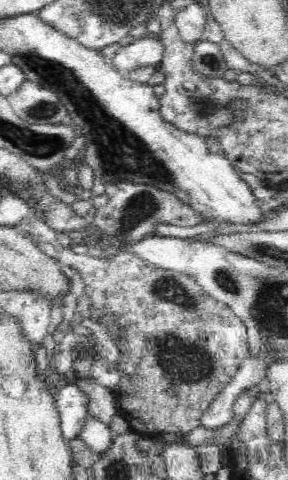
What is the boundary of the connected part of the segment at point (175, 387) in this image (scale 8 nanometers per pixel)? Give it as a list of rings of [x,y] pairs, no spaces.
[[[34,213],[22,217],[17,225],[44,253],[81,274],[84,292],[92,302],[89,320],[100,325],[108,320],[112,327],[122,329],[120,336],[113,340],[120,372],[120,382],[112,391],[115,412],[128,422],[132,430],[145,436],[164,433],[186,435],[202,426],[206,409],[248,358],[246,327],[235,312],[211,298],[191,276],[181,272],[152,266],[124,251],[109,257],[93,257],[84,250],[66,248],[58,241],[56,233]]]

